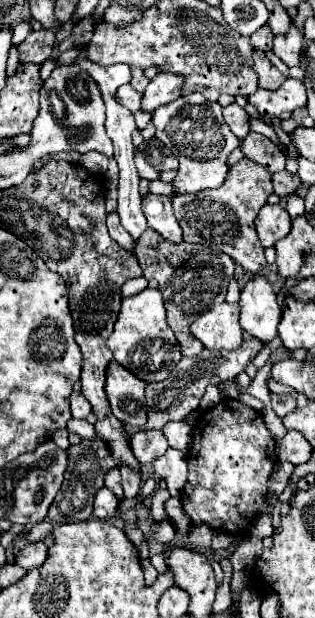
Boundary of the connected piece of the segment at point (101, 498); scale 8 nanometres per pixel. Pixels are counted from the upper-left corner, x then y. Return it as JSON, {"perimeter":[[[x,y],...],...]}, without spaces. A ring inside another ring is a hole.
{"perimeter":[[[104,485],[100,489],[100,493],[96,493],[96,499],[94,499],[94,517],[98,517],[98,519],[114,517],[116,507],[118,507],[118,497]]]}

